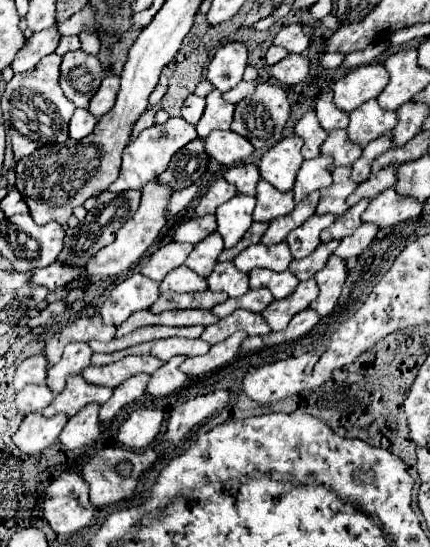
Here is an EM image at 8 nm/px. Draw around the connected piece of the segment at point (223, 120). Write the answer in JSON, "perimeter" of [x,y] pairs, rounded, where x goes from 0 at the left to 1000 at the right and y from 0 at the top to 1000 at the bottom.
{"perimeter":[[[493,165],[479,176],[479,201],[470,219],[456,230],[465,252],[479,252],[493,238],[535,238],[544,194],[516,179],[512,165]]]}

